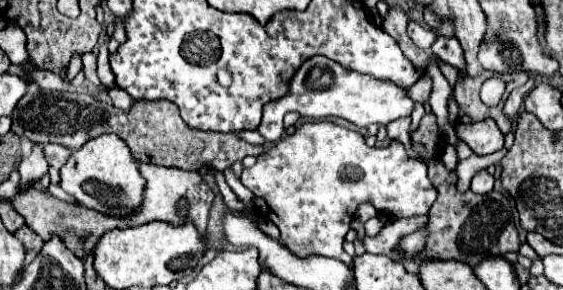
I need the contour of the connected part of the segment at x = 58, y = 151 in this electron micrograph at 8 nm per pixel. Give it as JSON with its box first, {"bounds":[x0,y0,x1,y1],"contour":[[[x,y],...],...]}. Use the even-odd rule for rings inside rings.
{"bounds":[43,143,73,183],"contour":[[[45,143],[43,145],[45,149],[45,157],[49,161],[49,175],[51,175],[51,183],[59,183],[59,171],[61,167],[67,163],[67,159],[71,157],[73,149],[69,147],[63,147],[63,145],[57,145],[57,143]]]}

